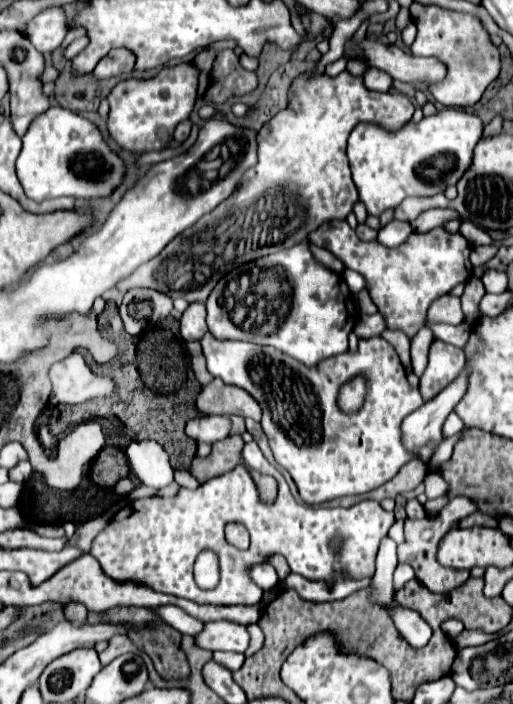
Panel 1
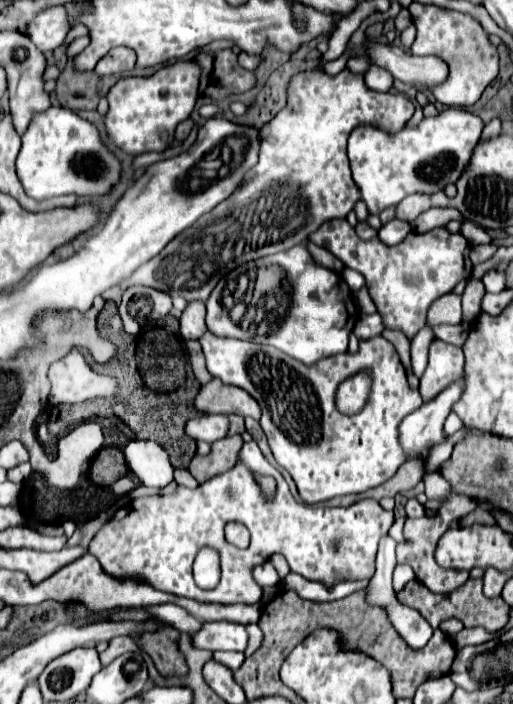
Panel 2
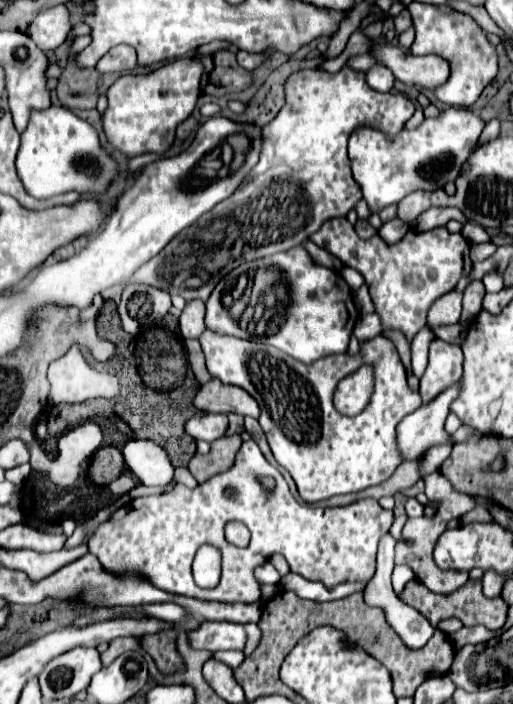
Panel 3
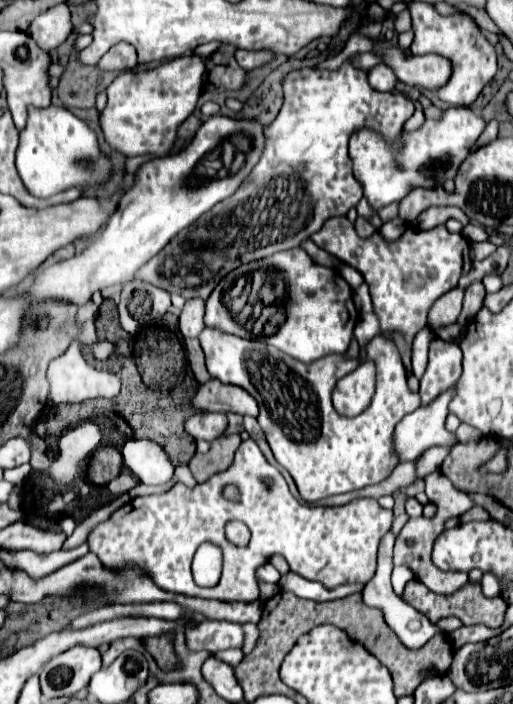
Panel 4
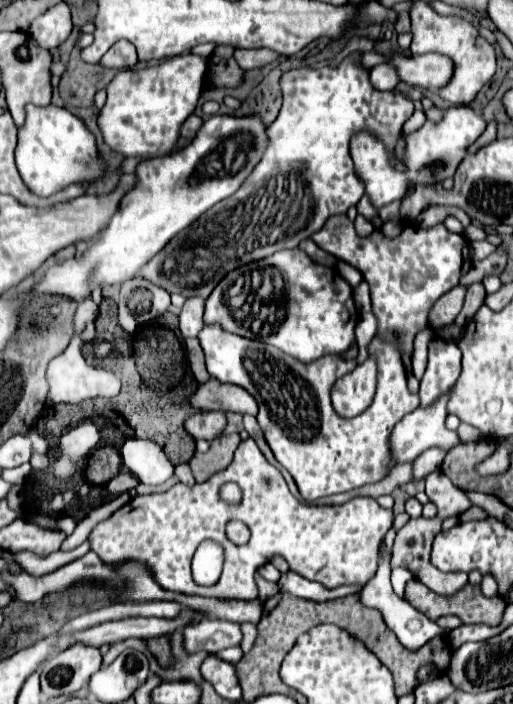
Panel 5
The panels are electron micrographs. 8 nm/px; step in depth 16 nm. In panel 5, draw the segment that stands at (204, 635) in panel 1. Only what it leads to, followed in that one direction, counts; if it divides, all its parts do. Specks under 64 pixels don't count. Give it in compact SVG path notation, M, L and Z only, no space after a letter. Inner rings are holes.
M202 618L198 622L184 626L182 636L184 636L184 648L190 654L200 650L216 654L222 648L240 646L242 640L238 624L232 624L228 620L212 620L212 618Z

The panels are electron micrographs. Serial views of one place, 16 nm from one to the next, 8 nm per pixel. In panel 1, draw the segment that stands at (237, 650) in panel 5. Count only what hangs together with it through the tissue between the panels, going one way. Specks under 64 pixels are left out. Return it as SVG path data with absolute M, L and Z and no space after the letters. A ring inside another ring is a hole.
M214 652L214 660L220 662L222 666L226 666L228 670L236 672L244 662L244 654L240 654L240 652Z

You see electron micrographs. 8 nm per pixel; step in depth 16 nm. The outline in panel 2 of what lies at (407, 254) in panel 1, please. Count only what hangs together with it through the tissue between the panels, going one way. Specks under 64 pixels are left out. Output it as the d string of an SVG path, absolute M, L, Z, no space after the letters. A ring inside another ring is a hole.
M348 220L324 222L310 240L340 258L344 266L360 272L366 278L366 286L376 304L376 312L382 316L384 328L402 330L406 336L414 336L424 328L430 304L446 292L452 292L464 278L464 250L470 246L462 234L450 234L446 228L434 228L424 234L410 232L400 244L386 246L378 236L360 240Z

